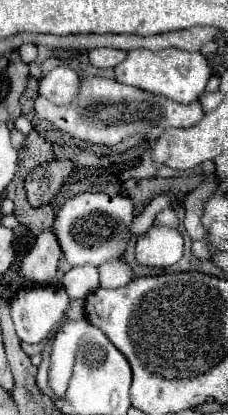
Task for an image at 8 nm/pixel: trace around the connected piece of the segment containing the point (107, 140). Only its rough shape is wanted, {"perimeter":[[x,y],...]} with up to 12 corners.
{"perimeter":[[82,78],[70,106],[34,112],[72,138],[116,146],[156,140],[204,116],[116,80]]}

